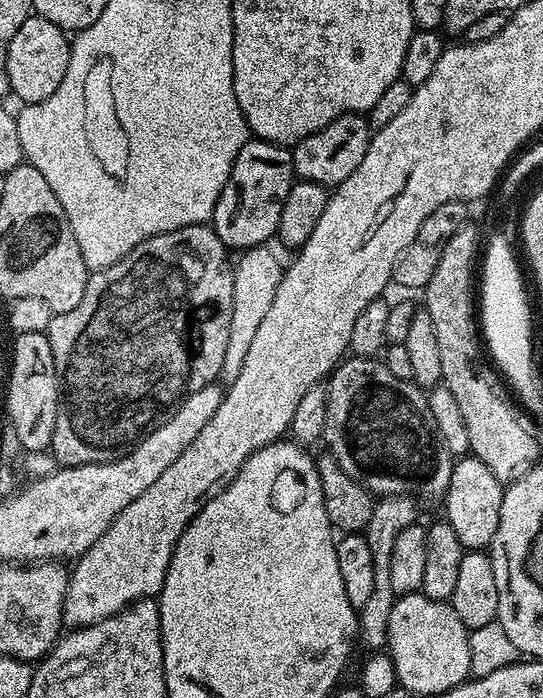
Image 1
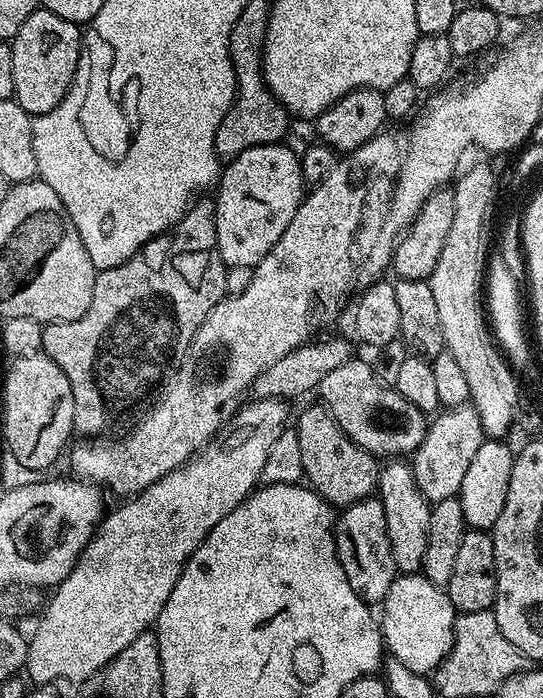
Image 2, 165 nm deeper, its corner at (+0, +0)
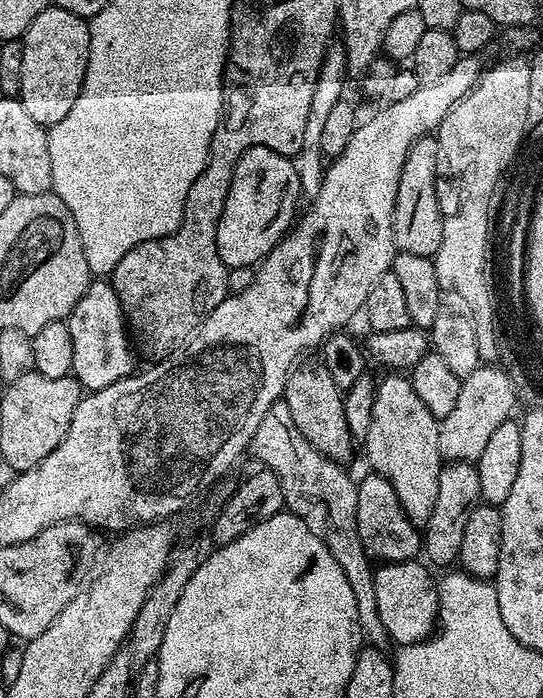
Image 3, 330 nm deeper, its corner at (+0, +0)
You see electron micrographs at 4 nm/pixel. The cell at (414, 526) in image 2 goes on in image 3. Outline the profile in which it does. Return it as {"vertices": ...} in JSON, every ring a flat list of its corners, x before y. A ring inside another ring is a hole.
{"vertices":[[388,374,385,380,377,383,374,418,362,448,372,467,369,469,377,476,384,476,390,486,394,486,394,494,398,494,402,510,417,526,428,521,430,510,434,510,434,502,438,499,438,478,442,467,438,450,439,429,439,423,430,410,426,410,407,375]]}

